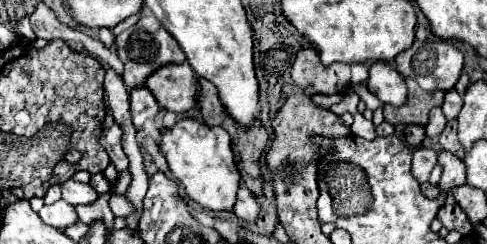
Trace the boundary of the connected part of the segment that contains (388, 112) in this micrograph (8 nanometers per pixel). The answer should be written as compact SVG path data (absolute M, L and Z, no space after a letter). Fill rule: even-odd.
M406 79L408 85L408 101L402 107L384 105L384 119L392 125L426 125L428 111L432 107L440 107L444 101L444 91L420 91L412 79Z

